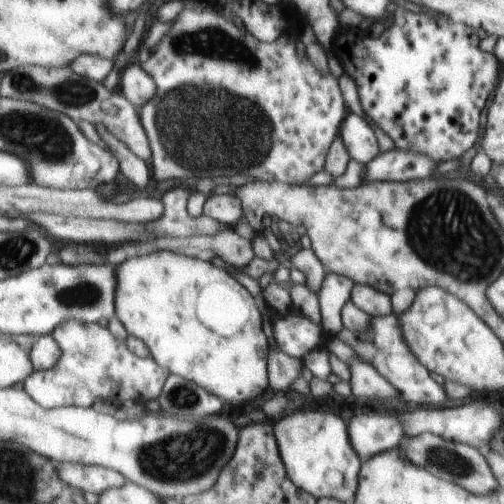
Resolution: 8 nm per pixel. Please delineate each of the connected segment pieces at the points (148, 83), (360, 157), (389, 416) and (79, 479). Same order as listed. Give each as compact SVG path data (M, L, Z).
M133 64L131 68L127 68L123 72L123 82L119 86L124 96L133 102L133 106L137 108L137 112L141 112L141 108L147 104L147 100L155 98L158 92L157 84L139 64Z
M350 112L340 135L355 162L367 165L379 154L375 130L369 121Z
M357 412L347 422L352 446L361 458L389 451L405 440L404 428L393 413Z
M57 463L58 472L67 484L73 484L85 493L103 495L113 488L122 488L128 481L121 472L101 466L80 466L73 463Z

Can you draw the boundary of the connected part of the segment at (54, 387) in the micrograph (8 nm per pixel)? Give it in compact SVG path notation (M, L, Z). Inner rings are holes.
M70 321L60 325L52 336L59 344L62 351L59 363L47 371L35 371L24 382L24 390L41 406L47 409L55 409L67 406L91 407L97 400L113 400L116 406L122 405L125 400L133 400L139 403L141 400L155 400L161 396L163 386L172 374L166 367L160 366L153 358L140 358L135 355L126 342L113 336L113 332L101 323L83 323Z

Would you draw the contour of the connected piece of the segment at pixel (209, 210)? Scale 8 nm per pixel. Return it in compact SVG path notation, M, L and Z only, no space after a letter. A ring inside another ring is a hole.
M213 195L207 198L203 206L203 214L223 225L235 226L237 222L245 219L245 208L236 195Z

